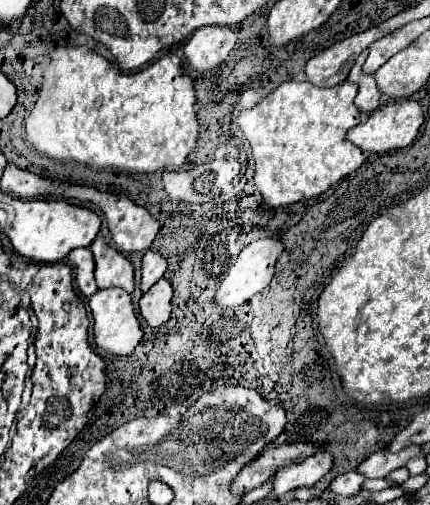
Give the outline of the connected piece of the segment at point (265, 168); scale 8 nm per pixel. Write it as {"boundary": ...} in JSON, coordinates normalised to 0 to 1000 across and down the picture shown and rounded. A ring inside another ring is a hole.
{"boundary":[[[674,158],[656,162],[591,214],[558,222],[553,246],[595,317],[591,360],[623,408],[647,412],[740,388],[847,325],[842,297],[805,273],[805,261],[842,238],[842,222],[823,210],[828,182],[828,166],[809,158],[772,174],[740,174],[716,158]]]}

